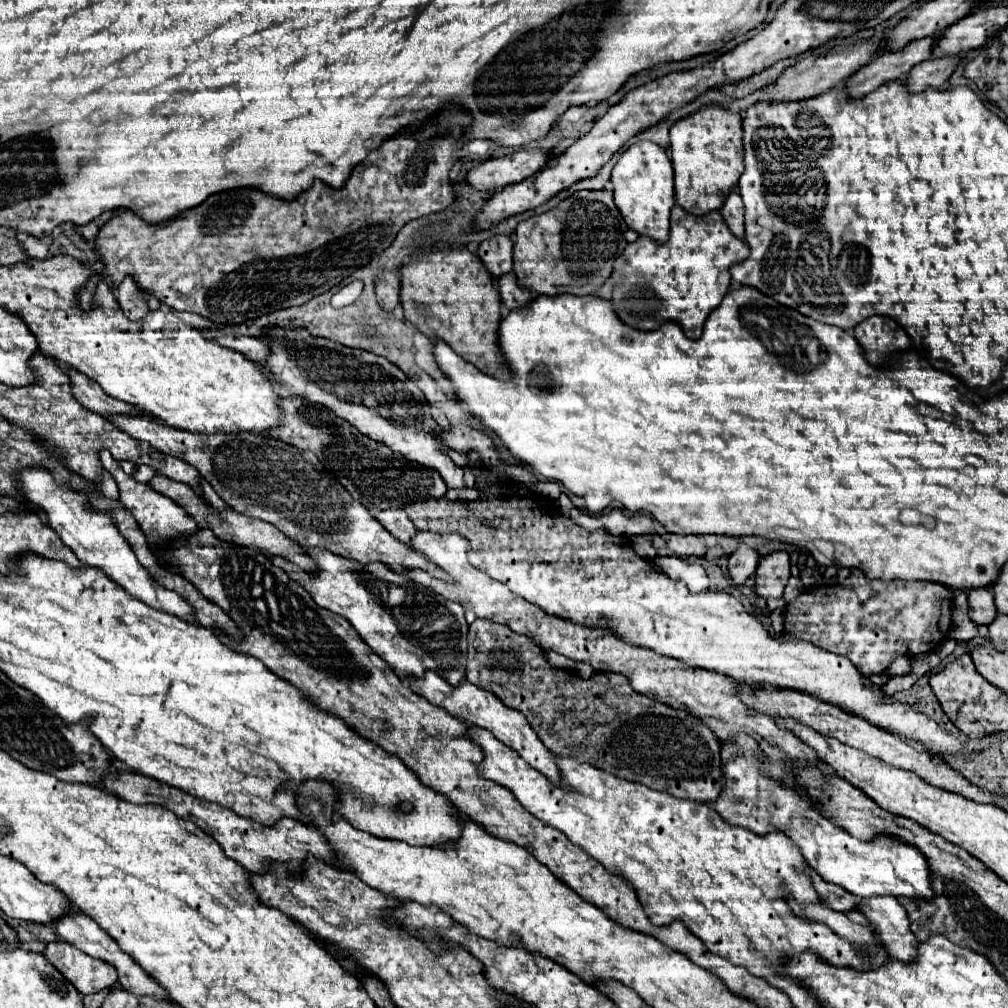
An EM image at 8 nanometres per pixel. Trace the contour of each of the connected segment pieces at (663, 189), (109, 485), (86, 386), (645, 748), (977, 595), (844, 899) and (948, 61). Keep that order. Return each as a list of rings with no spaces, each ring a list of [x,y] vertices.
[[[638,142],[630,146],[612,170],[614,204],[624,222],[640,236],[648,236],[664,244],[670,234],[670,210],[674,206],[674,172],[666,150],[654,142]]]
[[[102,472],[102,484],[96,484],[96,488],[104,494],[104,496],[108,496],[108,498],[114,498],[114,500],[118,500],[118,486],[116,486],[116,480],[112,478],[112,474],[110,472]]]
[[[72,368],[68,372],[70,372],[70,380],[72,380],[72,392],[84,408],[88,408],[88,410],[92,410],[104,418],[110,418],[114,414],[126,414],[126,416],[144,414],[140,408],[136,408],[132,404],[108,398],[106,392],[94,380],[88,380],[88,376],[84,376]]]
[[[476,618],[470,624],[466,680],[486,692],[492,692],[508,708],[522,712],[532,730],[554,756],[574,758],[582,764],[590,764],[618,778],[644,784],[652,790],[668,792],[676,798],[712,802],[722,790],[720,744],[716,744],[712,732],[708,732],[700,720],[632,692],[632,686],[628,686],[628,680],[620,674],[594,672],[588,680],[582,680],[574,672],[552,668],[544,650],[540,650],[534,640],[512,632],[504,624],[496,624],[486,618]]]
[[[988,588],[968,592],[968,606],[970,606],[970,620],[974,624],[990,624],[998,614],[994,606],[994,596]]]
[[[810,866],[806,868],[806,872],[810,874],[812,884],[814,884],[818,896],[822,896],[822,900],[824,900],[824,904],[826,904],[828,908],[846,914],[846,912],[856,910],[856,908],[860,906],[860,902],[862,902],[860,896],[852,896],[852,894],[846,892],[844,888],[838,888],[836,884],[830,884],[830,882],[822,880],[822,878],[820,878],[820,876],[810,868]]]
[[[946,56],[946,58],[930,58],[920,62],[912,72],[906,76],[906,88],[908,92],[924,92],[926,88],[940,88],[948,82],[954,68],[958,66],[958,56]]]

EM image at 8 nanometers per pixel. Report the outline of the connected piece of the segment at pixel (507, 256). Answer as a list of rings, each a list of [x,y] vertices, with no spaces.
[[[492,236],[478,248],[478,256],[494,280],[512,272],[512,242],[508,236]]]

